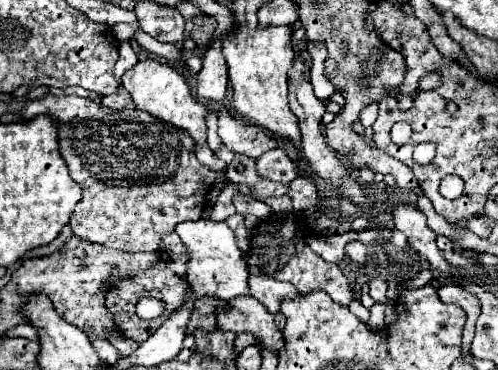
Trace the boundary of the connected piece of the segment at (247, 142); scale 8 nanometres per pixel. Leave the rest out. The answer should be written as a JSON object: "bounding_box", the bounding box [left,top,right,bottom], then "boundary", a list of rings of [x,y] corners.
{"bounding_box":[218,109,278,159],"boundary":[[[226,109],[218,111],[218,135],[228,149],[252,159],[258,159],[262,153],[278,145],[262,127],[238,121]]]}

